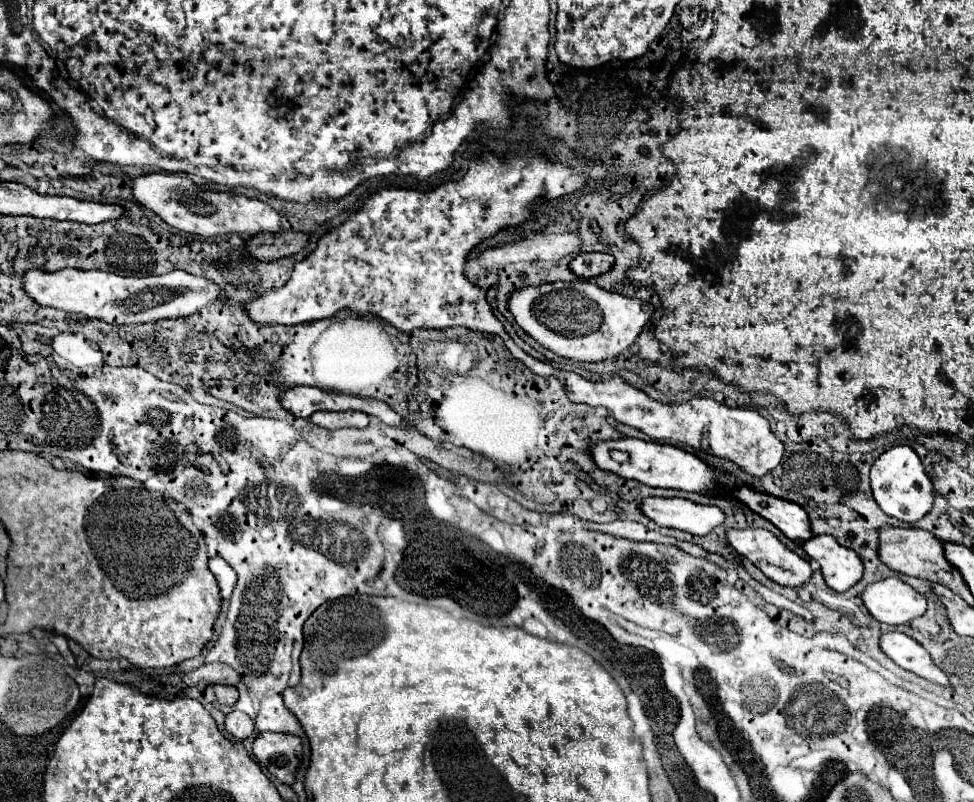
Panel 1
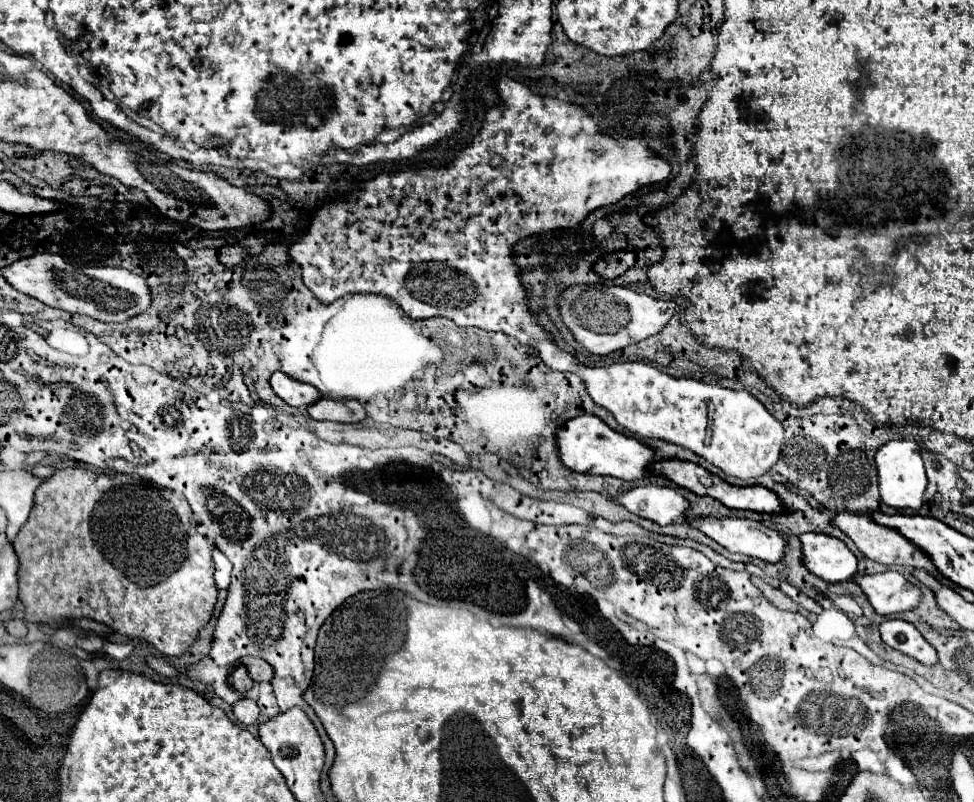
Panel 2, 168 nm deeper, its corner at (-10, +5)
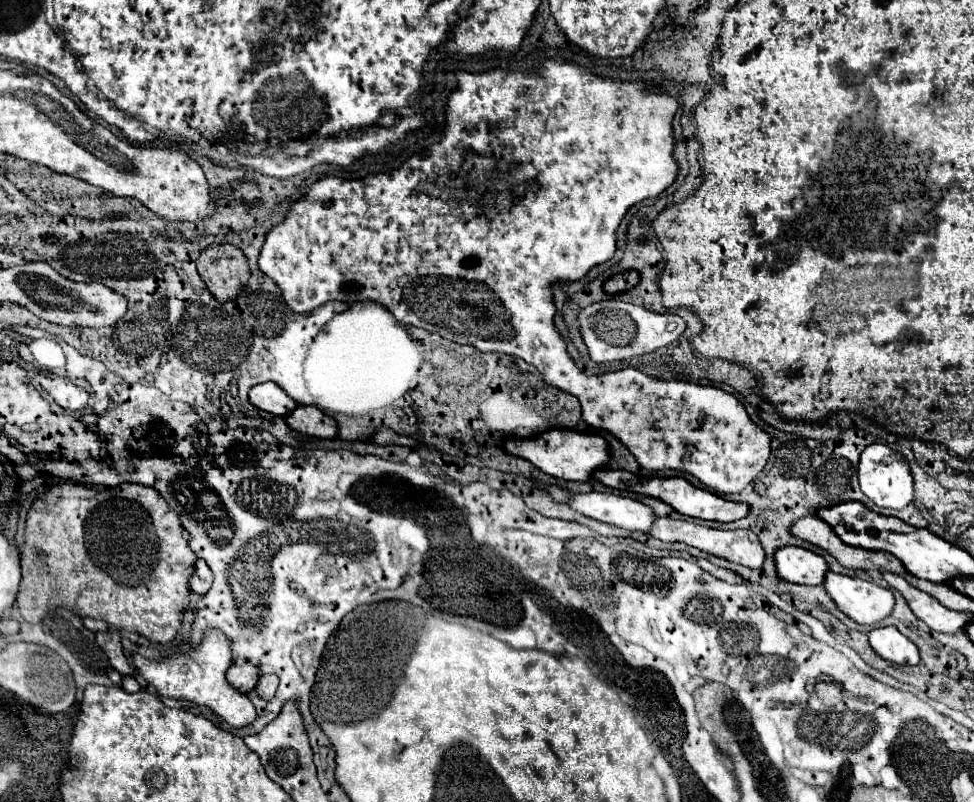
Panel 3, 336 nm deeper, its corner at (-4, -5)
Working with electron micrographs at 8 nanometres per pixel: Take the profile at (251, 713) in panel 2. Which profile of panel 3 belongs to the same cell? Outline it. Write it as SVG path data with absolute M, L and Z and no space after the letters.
M209 627L197 647L171 655L171 657L165 657L163 661L147 659L139 653L133 653L131 661L139 669L139 673L145 677L145 681L157 689L159 695L209 707L213 713L223 717L233 727L251 725L257 717L255 707L249 701L249 697L245 693L233 689L229 685L229 681L225 679L225 673L227 673L229 665L233 663L233 653L231 653L231 641L219 629Z

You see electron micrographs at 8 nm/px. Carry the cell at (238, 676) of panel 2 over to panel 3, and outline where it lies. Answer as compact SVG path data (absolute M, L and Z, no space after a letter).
M233 663L227 671L227 681L239 689L241 693L249 693L255 689L257 681L259 681L259 667L251 665L251 663Z

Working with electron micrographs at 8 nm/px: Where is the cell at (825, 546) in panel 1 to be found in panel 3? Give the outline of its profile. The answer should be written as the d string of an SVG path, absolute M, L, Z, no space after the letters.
M781 547L775 551L775 571L789 583L821 585L827 573L827 563L821 555L803 547Z

